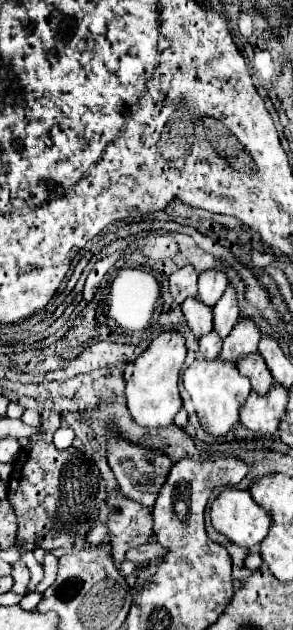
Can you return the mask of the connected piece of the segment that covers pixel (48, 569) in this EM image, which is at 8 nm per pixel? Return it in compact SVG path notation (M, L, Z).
M47 553L45 555L43 570L44 577L40 583L38 583L38 587L36 587L36 593L44 593L46 591L46 587L50 587L52 583L54 583L54 579L56 579L56 569L58 569L58 559L54 557L54 555Z

